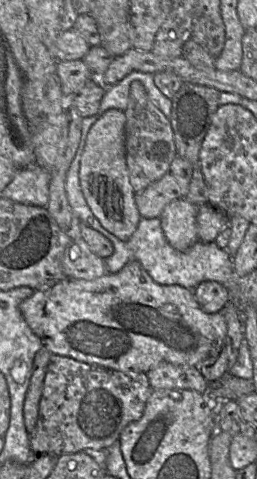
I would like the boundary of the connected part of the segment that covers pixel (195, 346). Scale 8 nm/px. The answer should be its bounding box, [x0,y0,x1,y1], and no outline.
[19,260,227,373]

